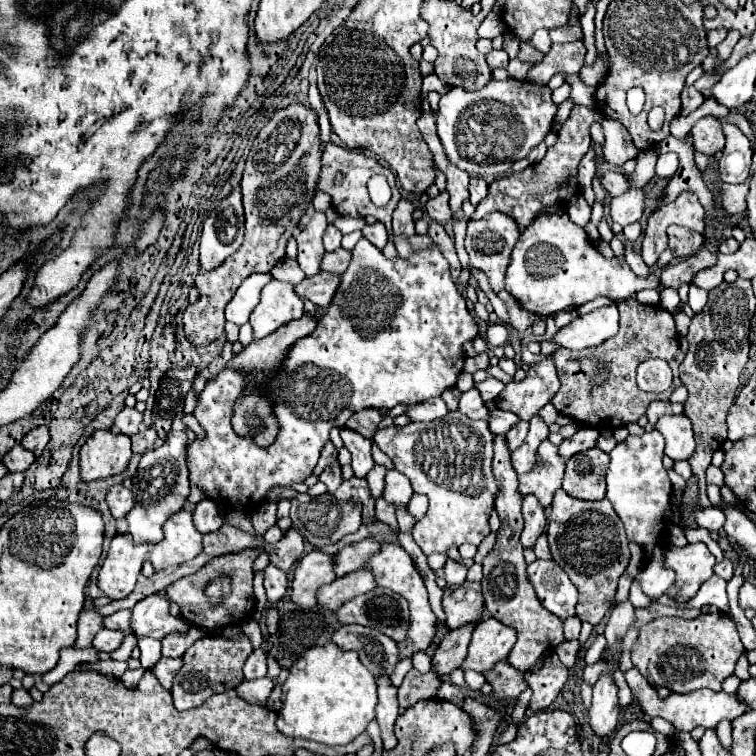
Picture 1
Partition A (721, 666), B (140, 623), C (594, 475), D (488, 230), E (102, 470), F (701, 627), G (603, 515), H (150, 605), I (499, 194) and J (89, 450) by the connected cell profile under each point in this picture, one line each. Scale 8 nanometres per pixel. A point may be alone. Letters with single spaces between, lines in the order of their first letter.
A F
B H
C
D
E J
G
I

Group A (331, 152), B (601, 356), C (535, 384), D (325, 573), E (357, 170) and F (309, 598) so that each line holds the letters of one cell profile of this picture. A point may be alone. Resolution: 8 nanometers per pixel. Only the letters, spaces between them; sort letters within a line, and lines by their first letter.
A E
B
C
D F

